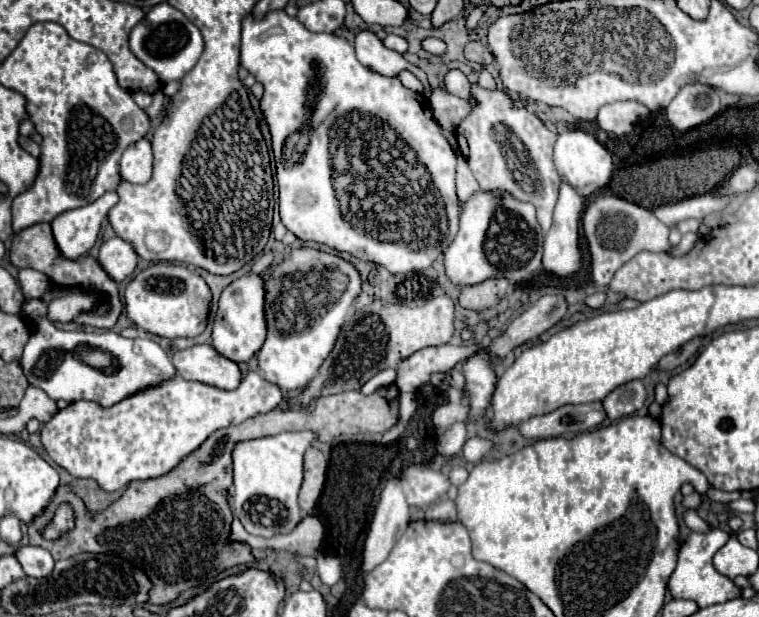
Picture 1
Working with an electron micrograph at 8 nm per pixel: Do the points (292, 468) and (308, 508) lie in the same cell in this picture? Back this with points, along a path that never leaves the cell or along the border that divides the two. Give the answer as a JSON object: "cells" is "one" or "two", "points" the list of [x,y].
{"cells":"two","points":[[303,517],[301,517],[301,510],[298,506],[298,494],[303,482],[303,457],[304,454],[306,454],[306,450],[314,445]]}

